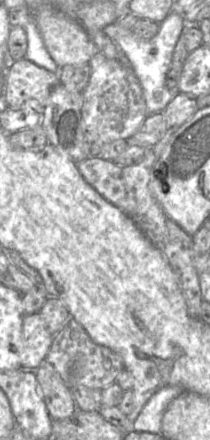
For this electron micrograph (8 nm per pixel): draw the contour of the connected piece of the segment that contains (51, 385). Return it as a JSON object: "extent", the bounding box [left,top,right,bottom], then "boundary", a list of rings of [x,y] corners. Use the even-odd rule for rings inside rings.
{"extent":[35,360,77,420],"boundary":[[[44,360],[35,371],[40,392],[52,420],[70,418],[77,410],[70,389],[62,381],[54,367]]]}

